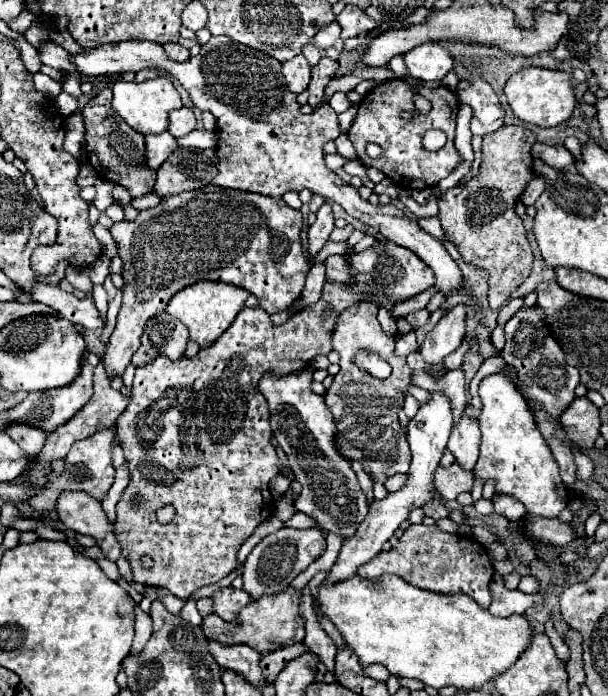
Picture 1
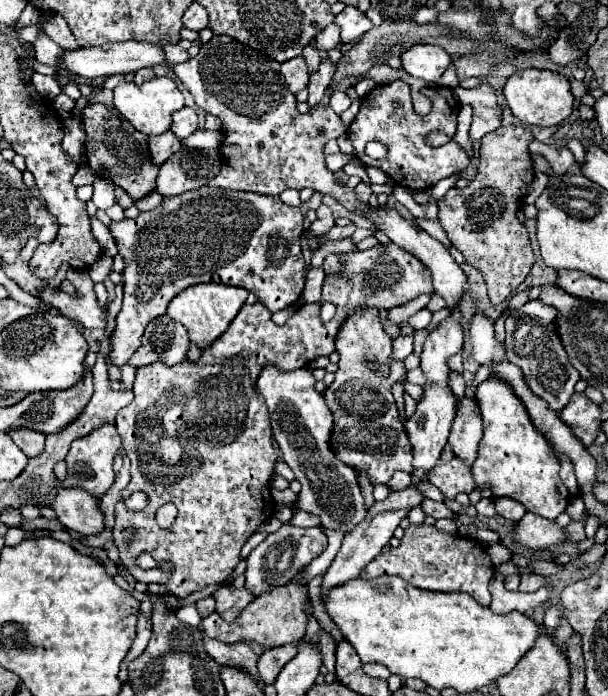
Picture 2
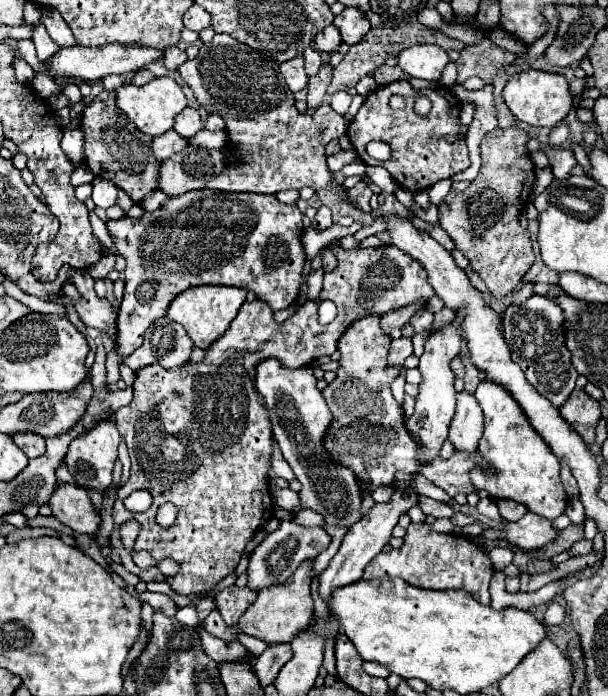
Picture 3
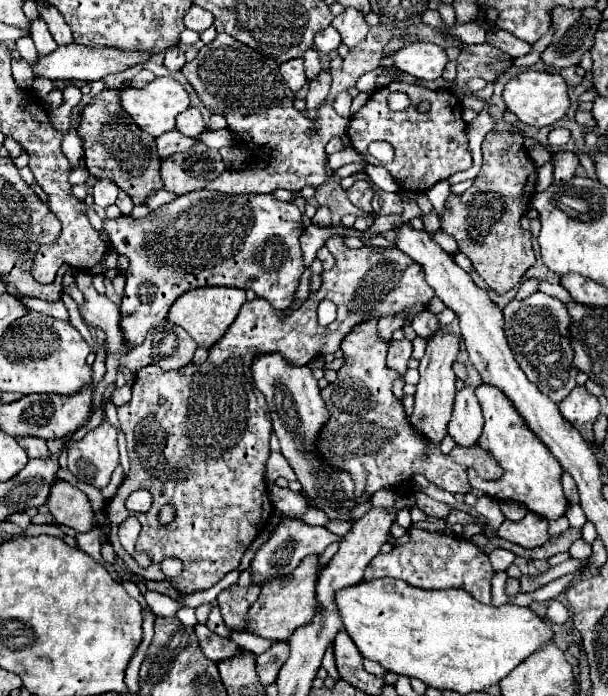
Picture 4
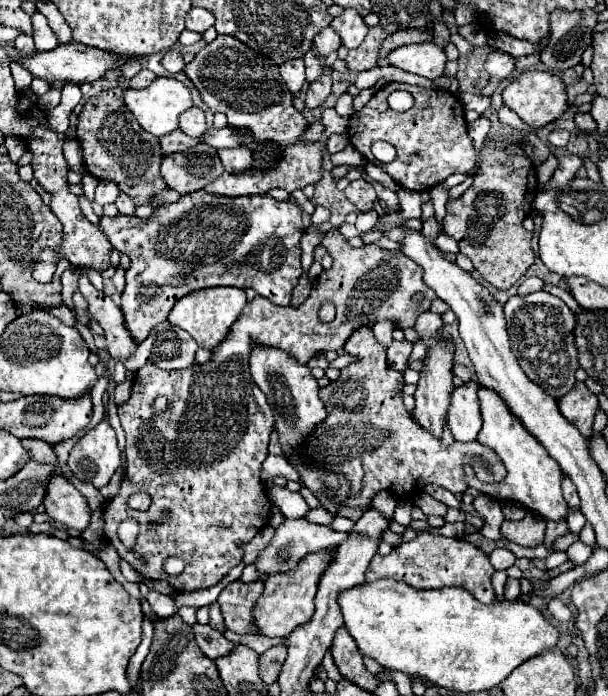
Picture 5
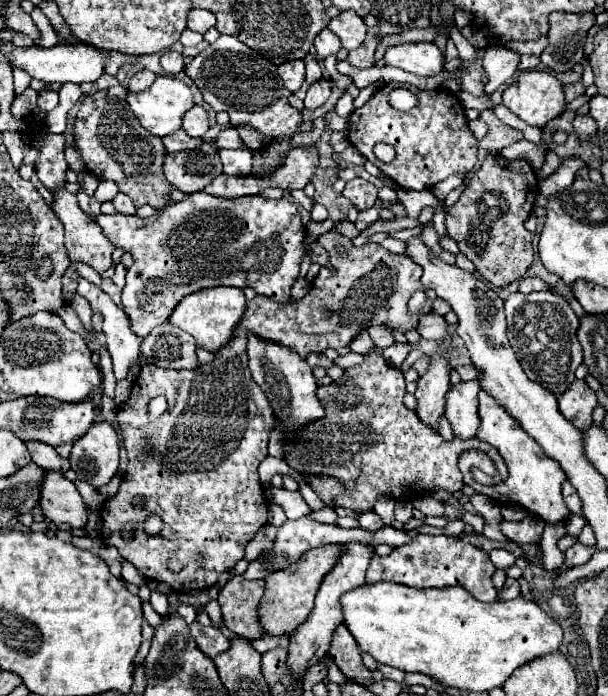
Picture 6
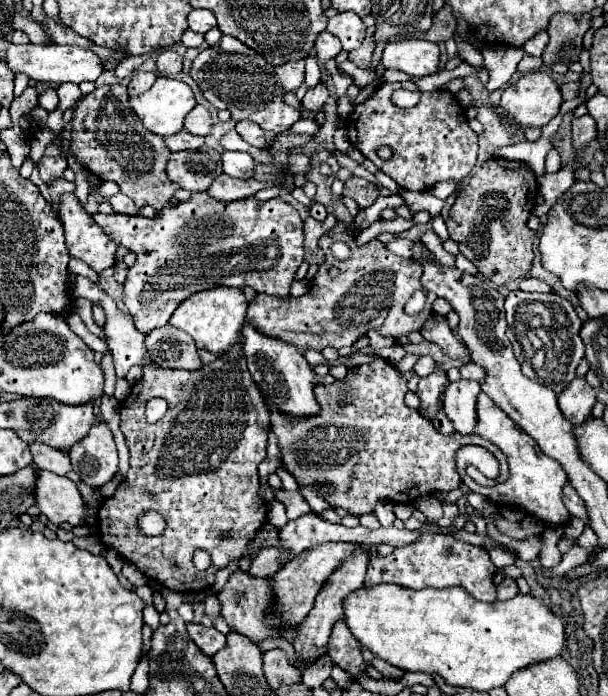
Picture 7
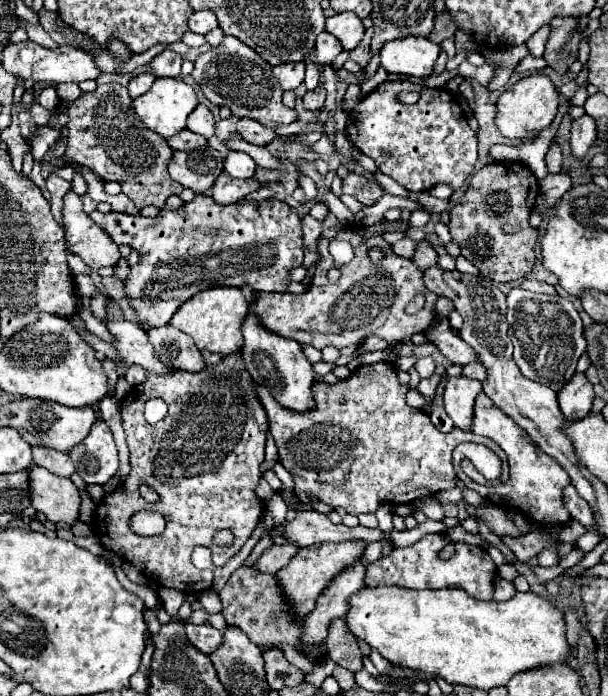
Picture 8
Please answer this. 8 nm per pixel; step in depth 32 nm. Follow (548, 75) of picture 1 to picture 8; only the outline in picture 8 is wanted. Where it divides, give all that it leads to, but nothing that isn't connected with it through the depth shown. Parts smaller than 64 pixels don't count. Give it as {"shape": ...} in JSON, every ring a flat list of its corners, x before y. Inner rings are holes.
{"shape":[[536,72,532,76,520,78,514,86,508,86,502,92,502,96,496,104,496,110,498,110,496,124,506,138,528,140,528,134,540,132,542,128,550,126,550,122,554,120,554,116,558,112,558,104,560,104,560,94,558,94,556,86,552,84,552,80,546,74]]}

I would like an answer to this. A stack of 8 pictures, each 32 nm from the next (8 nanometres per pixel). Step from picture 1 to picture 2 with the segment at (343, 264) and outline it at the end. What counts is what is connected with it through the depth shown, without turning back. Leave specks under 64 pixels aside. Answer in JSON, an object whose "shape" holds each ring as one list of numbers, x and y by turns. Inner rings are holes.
{"shape":[[328,256,326,260,324,260,324,272,328,274,328,276,338,276,340,272,342,272,342,260,340,260,340,256]]}

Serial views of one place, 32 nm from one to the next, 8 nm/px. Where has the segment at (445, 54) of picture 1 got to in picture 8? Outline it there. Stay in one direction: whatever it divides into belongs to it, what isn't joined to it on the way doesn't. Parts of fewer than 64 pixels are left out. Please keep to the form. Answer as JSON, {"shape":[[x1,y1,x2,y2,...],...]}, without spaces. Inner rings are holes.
{"shape":[[408,36,390,40,382,46,380,62,386,72,402,72,410,76,430,76,434,72,440,46,424,36]]}

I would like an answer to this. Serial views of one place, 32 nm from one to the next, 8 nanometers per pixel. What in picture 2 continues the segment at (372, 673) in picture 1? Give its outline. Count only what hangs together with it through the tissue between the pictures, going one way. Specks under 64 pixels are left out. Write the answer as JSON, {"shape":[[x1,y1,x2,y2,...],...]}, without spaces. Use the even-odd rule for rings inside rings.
{"shape":[[366,664,364,672,368,676,372,676,372,678,380,678,380,680,388,680,390,678,390,672,382,664]]}

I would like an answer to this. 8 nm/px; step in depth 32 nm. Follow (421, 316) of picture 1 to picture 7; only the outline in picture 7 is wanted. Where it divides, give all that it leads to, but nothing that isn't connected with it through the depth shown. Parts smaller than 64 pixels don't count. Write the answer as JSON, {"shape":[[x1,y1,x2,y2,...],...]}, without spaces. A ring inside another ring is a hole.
{"shape":[[432,314,420,328,420,334,424,336,424,340,436,342,444,350,444,354,448,354,450,358,466,358,468,356,468,348,456,340,456,336,450,332,446,318,440,314]]}

